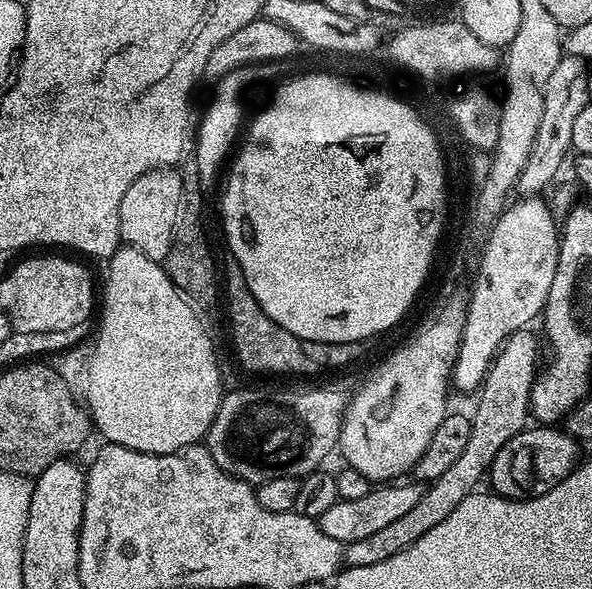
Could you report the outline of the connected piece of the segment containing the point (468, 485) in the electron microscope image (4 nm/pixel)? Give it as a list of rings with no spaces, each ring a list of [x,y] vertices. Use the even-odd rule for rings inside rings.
[[[530,329],[515,331],[509,339],[500,345],[499,353],[488,368],[478,396],[475,412],[471,414],[471,426],[468,445],[464,453],[453,462],[440,478],[430,481],[424,489],[418,504],[413,506],[402,518],[389,522],[382,530],[376,530],[370,536],[346,545],[346,567],[374,566],[377,562],[385,562],[385,558],[393,558],[393,554],[401,554],[401,550],[421,538],[434,526],[443,522],[474,491],[483,476],[490,471],[493,458],[497,456],[502,446],[509,442],[517,433],[524,431],[526,420],[530,417],[531,390],[539,365],[539,346]]]

